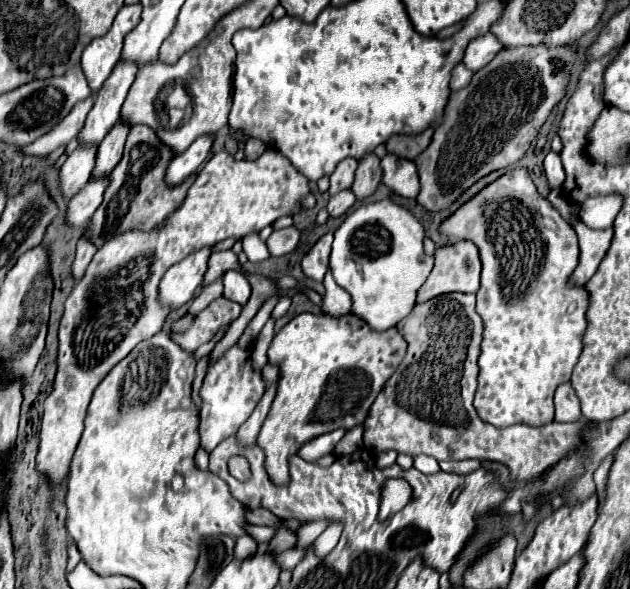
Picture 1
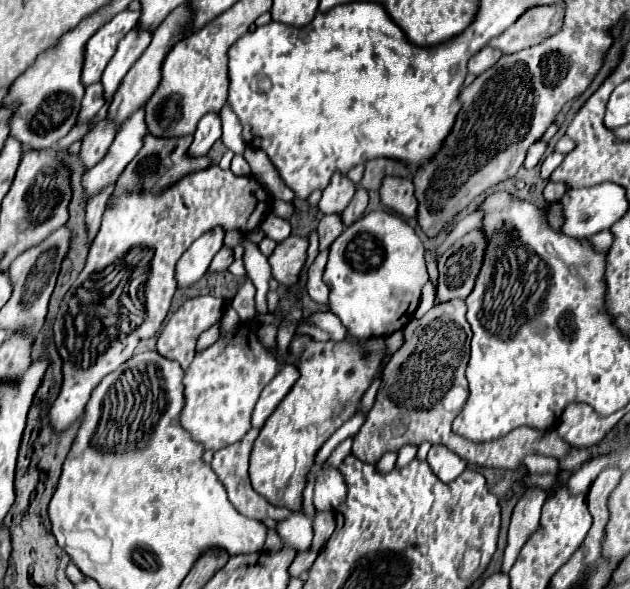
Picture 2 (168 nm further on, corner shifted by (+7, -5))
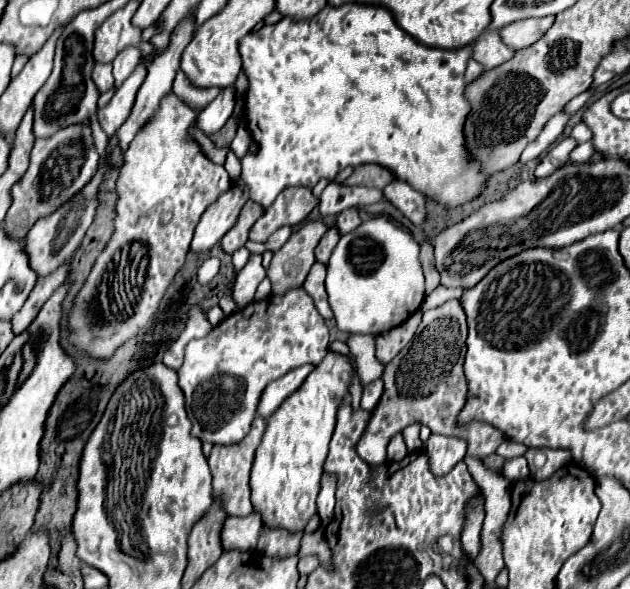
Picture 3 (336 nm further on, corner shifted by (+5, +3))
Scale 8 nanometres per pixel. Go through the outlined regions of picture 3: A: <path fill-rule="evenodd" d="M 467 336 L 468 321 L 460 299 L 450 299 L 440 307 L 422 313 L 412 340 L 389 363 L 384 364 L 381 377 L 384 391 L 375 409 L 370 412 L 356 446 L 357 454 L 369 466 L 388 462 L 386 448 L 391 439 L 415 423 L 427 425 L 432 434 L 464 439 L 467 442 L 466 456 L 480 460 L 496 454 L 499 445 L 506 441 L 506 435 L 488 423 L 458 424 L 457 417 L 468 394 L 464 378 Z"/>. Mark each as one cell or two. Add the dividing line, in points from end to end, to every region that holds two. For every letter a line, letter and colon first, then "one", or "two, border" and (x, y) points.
A: one

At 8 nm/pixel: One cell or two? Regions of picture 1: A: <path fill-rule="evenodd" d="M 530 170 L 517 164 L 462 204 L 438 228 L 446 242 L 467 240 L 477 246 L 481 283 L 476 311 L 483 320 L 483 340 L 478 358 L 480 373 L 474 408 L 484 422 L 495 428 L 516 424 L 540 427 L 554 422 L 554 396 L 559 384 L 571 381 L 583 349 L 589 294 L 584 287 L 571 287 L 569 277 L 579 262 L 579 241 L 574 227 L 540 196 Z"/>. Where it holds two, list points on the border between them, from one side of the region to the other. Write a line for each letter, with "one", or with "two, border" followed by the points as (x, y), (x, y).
A: one

